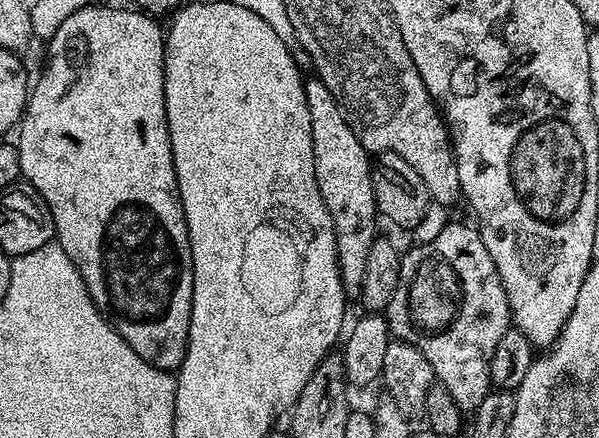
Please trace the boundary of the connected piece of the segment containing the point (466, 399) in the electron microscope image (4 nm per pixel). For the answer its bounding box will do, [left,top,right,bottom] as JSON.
[386,223,512,411]

